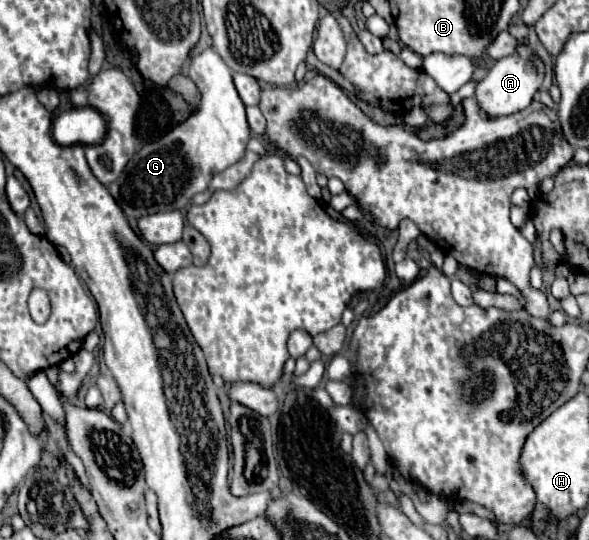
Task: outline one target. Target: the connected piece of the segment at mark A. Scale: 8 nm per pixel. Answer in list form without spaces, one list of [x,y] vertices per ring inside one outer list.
[[[518,43],[516,51],[508,57],[498,59],[488,75],[478,83],[476,87],[476,101],[484,115],[488,117],[500,117],[510,115],[516,111],[522,111],[528,107],[534,99],[534,93],[540,89],[544,79],[544,65],[534,65],[534,51],[526,43]]]

